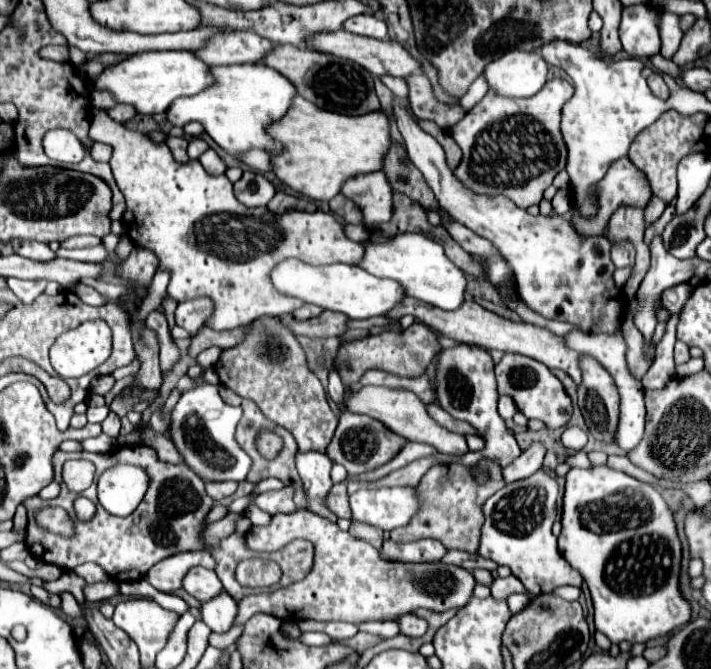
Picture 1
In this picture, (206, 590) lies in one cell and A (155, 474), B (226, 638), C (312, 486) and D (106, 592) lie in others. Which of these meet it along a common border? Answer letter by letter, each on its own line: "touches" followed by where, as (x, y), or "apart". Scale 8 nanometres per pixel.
A: touches (218, 579)
B: apart
C: apart
D: apart

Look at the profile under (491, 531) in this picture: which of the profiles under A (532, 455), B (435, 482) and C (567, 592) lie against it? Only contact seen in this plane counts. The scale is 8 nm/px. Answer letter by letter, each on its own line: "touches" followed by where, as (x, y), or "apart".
A: touches (525, 477)
B: touches (483, 516)
C: touches (565, 585)

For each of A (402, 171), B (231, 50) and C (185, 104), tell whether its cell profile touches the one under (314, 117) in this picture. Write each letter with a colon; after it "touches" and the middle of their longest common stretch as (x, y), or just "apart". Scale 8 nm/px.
A: touches (386, 156)
B: apart
C: touches (273, 123)

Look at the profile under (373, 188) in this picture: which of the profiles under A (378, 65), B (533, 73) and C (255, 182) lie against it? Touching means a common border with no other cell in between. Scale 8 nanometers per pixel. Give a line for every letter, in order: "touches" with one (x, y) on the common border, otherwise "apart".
A: apart
B: apart
C: apart

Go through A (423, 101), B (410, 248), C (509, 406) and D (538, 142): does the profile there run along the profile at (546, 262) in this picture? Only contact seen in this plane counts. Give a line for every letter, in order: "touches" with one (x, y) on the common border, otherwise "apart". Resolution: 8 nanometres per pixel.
A: touches (414, 116)
B: apart
C: apart
D: touches (487, 195)

